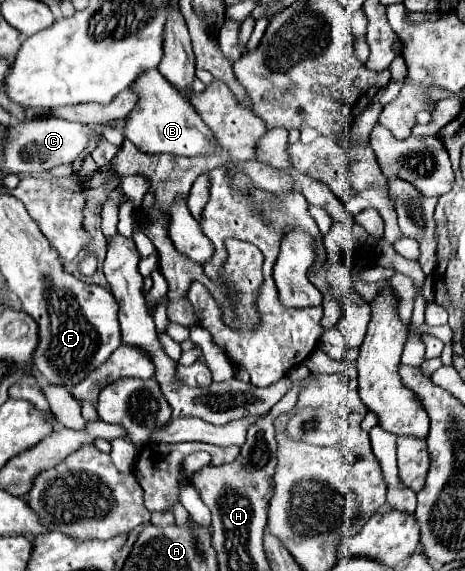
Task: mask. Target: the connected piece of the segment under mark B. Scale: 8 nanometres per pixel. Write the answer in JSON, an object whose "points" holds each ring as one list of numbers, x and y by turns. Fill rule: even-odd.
{"points":[[145,71,145,75,141,75,141,79,131,89,139,93,139,103,125,119,123,133,139,151,149,155,173,153,183,157,209,157,219,147,211,135,211,129,203,123,193,105,171,83,165,83,159,71]]}

